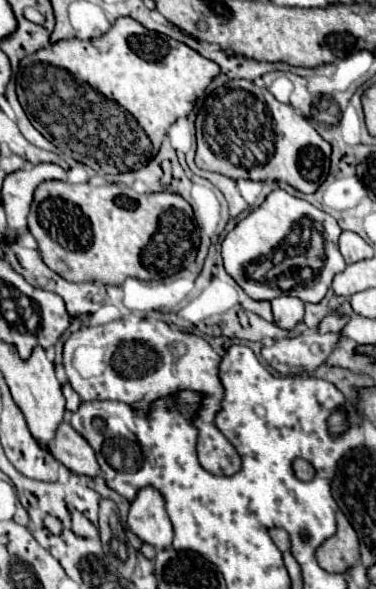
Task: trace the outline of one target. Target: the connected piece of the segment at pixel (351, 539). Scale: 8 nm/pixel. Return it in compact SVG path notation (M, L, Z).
M342 511L336 513L336 521L338 531L318 549L318 563L328 573L346 573L360 559L358 537L348 519L342 515Z

